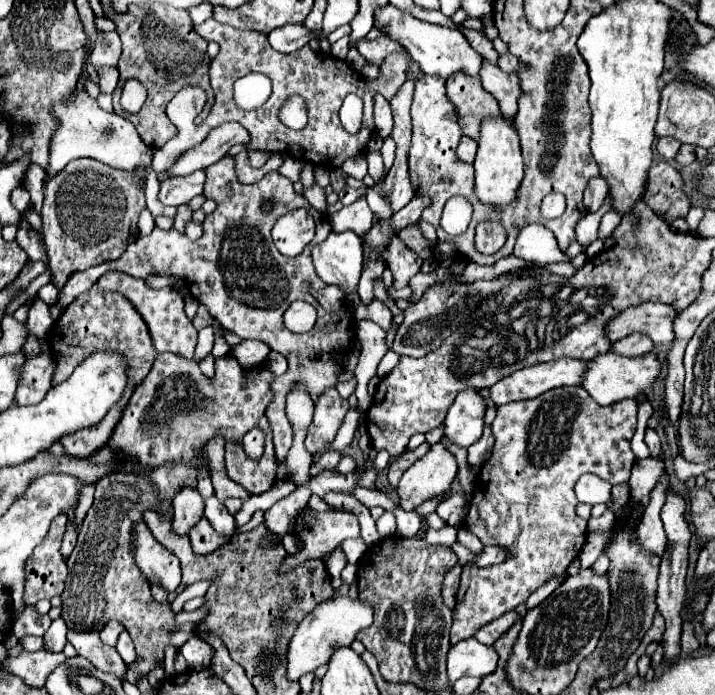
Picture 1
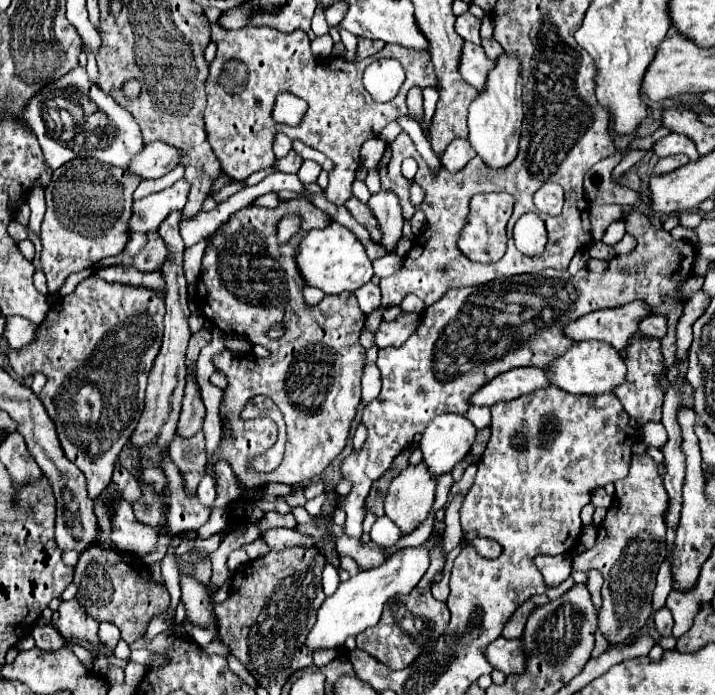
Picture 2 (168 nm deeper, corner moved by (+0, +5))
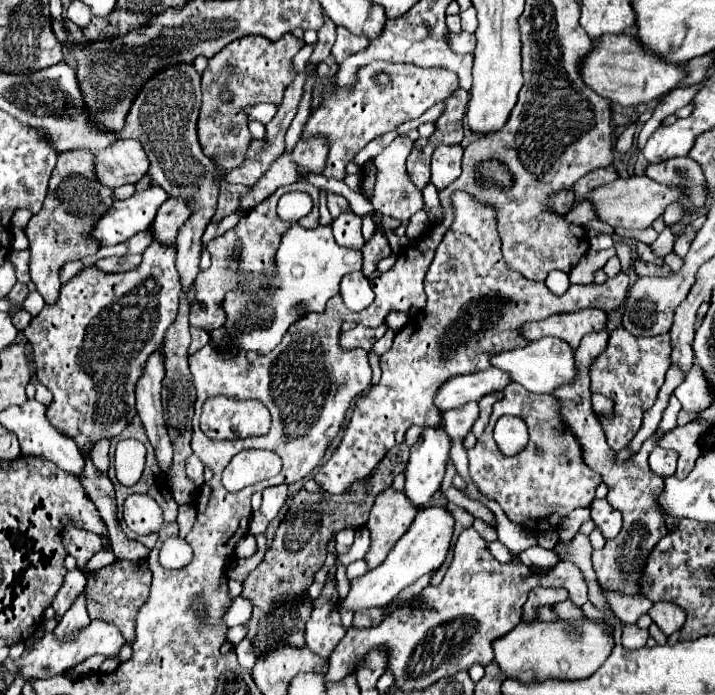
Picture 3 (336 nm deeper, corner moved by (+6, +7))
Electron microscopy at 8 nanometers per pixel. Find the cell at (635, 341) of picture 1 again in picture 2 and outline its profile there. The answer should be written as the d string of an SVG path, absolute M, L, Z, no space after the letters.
M656 314L654 316L648 316L648 318L644 318L640 322L638 330L646 338L662 338L666 334L666 318L656 316Z

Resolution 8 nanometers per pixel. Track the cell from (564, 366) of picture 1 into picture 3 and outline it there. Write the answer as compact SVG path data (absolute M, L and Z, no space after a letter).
M488 368L482 372L472 372L464 376L454 376L438 388L438 396L434 398L434 406L444 412L450 408L464 406L466 402L480 400L482 396L490 392L502 392L510 384L510 378L506 372L500 372L498 368Z

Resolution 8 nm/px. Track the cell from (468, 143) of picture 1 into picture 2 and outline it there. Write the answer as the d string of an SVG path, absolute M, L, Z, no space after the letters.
M456 138L448 144L448 148L442 154L442 162L444 168L450 172L458 172L460 168L464 168L472 158L476 156L476 152L472 150L470 142L466 138Z

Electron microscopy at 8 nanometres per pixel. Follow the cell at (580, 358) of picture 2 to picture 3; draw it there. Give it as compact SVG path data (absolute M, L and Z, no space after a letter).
M542 338L542 340L532 340L524 348L514 348L514 350L504 350L500 354L490 356L490 364L494 368L500 368L510 376L512 382L522 384L526 390L534 394L550 394L558 386L572 382L576 378L576 368L574 368L574 350L562 342L560 338Z

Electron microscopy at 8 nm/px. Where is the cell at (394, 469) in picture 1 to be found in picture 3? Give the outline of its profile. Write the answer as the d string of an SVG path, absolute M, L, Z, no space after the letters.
M402 442L394 446L390 452L386 452L382 464L378 464L378 468L370 478L360 480L340 496L332 496L328 492L306 492L306 490L294 494L284 520L274 532L272 544L264 560L244 580L242 596L248 598L254 606L252 618L246 624L248 638L256 644L258 654L282 644L290 644L298 648L306 644L304 624L312 612L310 608L312 602L306 598L306 590L312 586L314 574L324 566L326 546L330 538L344 528L362 528L366 524L366 516L370 514L374 498L392 484L396 474L404 472L408 464L408 456L410 456L408 444Z

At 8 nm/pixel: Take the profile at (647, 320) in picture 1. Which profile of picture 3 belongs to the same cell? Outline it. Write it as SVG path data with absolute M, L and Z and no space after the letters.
M586 308L578 312L568 312L568 314L554 314L554 316L548 316L546 320L532 322L528 326L522 326L520 334L526 340L554 336L554 338L566 340L576 350L582 336L590 332L598 332L604 326L606 326L606 312L602 312L600 308Z

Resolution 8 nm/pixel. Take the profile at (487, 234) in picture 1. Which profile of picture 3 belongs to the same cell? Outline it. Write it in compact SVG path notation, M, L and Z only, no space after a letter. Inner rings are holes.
M456 192L452 202L456 220L440 242L436 258L424 278L428 296L426 308L420 310L412 322L412 332L408 322L402 330L398 330L392 348L380 356L380 382L358 398L340 446L314 474L316 484L330 494L342 494L356 480L366 478L392 446L404 442L410 426L438 424L440 412L432 400L448 378L490 368L490 354L526 346L528 340L518 334L520 324L544 320L546 316L558 312L576 312L582 308L604 308L604 312L610 312L618 308L628 294L630 280L620 272L616 278L606 280L604 284L572 284L566 294L554 296L544 282L530 282L506 264L500 252L494 208L476 202L466 192ZM472 302L492 302L490 310L494 308L498 316L496 320L482 318L480 330L468 336L470 326L462 320Z

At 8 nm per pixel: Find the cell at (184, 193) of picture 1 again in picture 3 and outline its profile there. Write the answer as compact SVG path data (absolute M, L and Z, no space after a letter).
M152 186L144 192L134 192L126 200L116 200L110 206L110 212L94 224L94 240L102 242L102 246L112 246L128 240L136 232L148 230L154 222L158 206L168 198L168 194L160 186Z

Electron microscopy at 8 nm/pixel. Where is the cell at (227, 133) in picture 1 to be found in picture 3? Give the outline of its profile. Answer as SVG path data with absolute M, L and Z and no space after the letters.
M116 140L110 148L94 152L94 174L106 188L136 184L148 170L148 158L138 140Z

